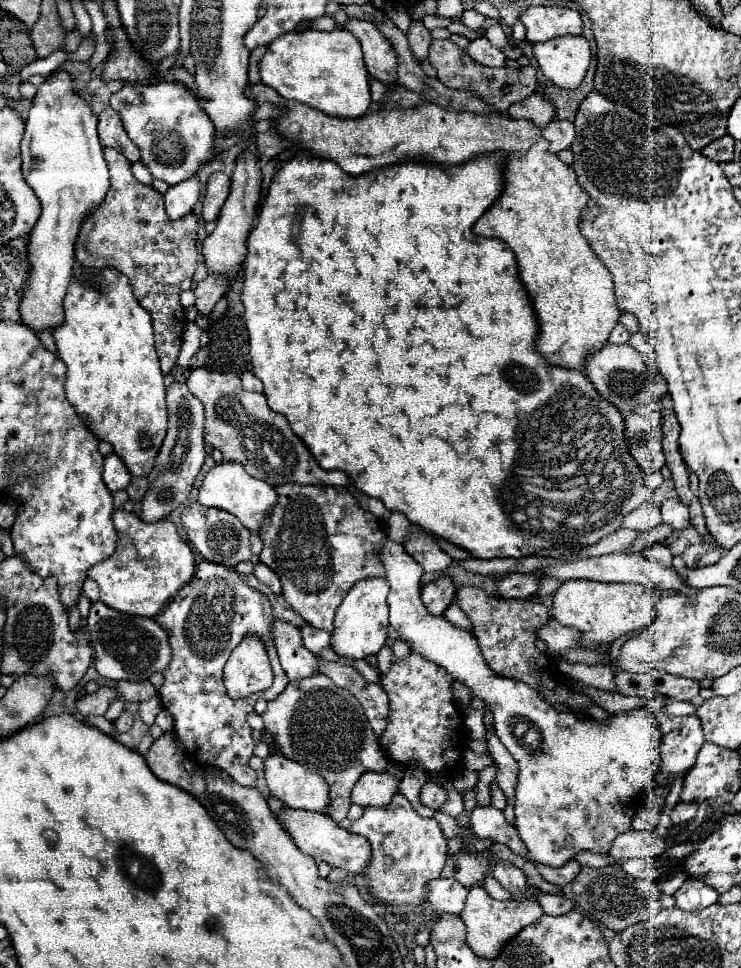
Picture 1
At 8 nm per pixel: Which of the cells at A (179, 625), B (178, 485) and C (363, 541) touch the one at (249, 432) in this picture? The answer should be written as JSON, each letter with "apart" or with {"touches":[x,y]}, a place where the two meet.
{"A":"apart","B":{"touches":[203,410]},"C":{"touches":[311,485]}}

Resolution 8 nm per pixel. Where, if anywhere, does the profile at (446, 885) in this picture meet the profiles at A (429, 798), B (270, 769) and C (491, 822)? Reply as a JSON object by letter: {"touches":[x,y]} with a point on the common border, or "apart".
{"A":"apart","B":"apart","C":"apart"}

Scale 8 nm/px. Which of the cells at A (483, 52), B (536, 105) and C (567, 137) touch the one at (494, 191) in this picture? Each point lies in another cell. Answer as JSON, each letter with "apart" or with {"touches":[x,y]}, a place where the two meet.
{"A":"apart","B":"apart","C":"apart"}

